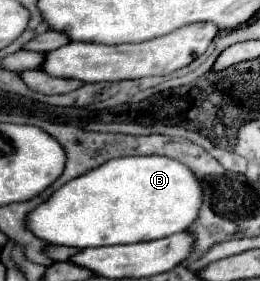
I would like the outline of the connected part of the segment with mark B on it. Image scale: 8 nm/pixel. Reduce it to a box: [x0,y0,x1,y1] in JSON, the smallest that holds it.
[27,156,203,249]

